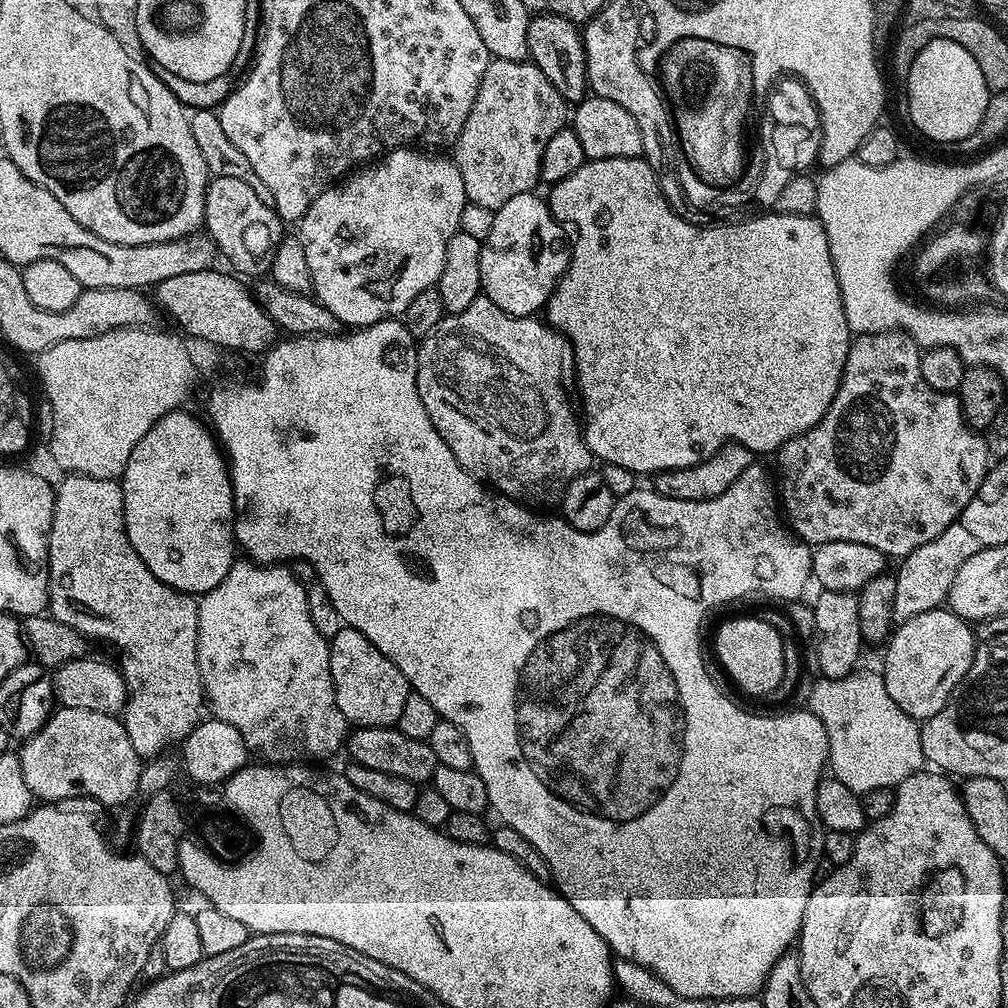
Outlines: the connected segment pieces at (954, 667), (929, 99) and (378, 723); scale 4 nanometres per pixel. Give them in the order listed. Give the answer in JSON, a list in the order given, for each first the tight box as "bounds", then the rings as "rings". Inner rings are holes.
[{"bounds":[882,607,978,722],"rings":[[[947,607],[926,610],[926,614],[918,614],[903,621],[886,641],[888,653],[884,656],[882,675],[886,690],[890,690],[890,698],[894,698],[894,702],[898,702],[898,706],[906,710],[906,714],[910,714],[917,722],[929,720],[931,716],[938,714],[938,710],[942,710],[942,706],[946,706],[958,682],[966,678],[966,670],[970,670],[970,662],[977,647],[978,640],[974,635],[973,625]]]},{"bounds":[906,40,990,146],"rings":[[[935,40],[927,44],[914,58],[906,77],[908,83],[908,116],[912,124],[928,140],[937,140],[941,146],[954,143],[972,134],[986,111],[990,95],[986,86],[986,78],[982,78],[982,70],[978,70],[978,62],[974,62],[974,54],[962,50],[958,42]]]},{"bounds":[328,626,410,728],"rings":[[[347,626],[330,638],[328,649],[334,698],[349,725],[361,728],[395,726],[398,718],[402,718],[402,705],[410,691],[402,670],[398,670],[398,666],[394,666],[394,662],[390,662],[390,658],[386,658],[386,654],[382,654],[382,650],[378,650],[378,646],[374,646],[361,632]]]}]

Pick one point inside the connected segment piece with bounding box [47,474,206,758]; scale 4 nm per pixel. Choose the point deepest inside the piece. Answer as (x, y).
(98, 585)

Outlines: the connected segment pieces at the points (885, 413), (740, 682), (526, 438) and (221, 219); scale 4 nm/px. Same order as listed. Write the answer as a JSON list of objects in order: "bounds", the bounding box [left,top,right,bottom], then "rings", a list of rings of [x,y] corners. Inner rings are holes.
[{"bounds":[774,331,988,558],"rings":[[[902,331],[879,332],[878,334],[857,335],[848,348],[846,366],[842,370],[842,382],[838,386],[838,394],[834,394],[834,402],[830,402],[830,410],[810,430],[790,438],[775,453],[774,459],[780,467],[778,472],[778,496],[782,501],[782,512],[793,532],[809,546],[826,542],[862,542],[862,546],[874,546],[885,558],[903,558],[910,555],[918,546],[926,546],[946,526],[960,519],[962,510],[976,499],[976,491],[982,486],[984,477],[988,475],[988,444],[977,429],[970,427],[964,420],[959,395],[951,392],[939,392],[926,386],[926,378],[920,373],[920,357],[922,349]]]},{"bounds":[716,616,784,696],"rings":[[[740,616],[737,620],[728,620],[716,632],[716,656],[728,676],[748,696],[769,696],[775,693],[776,687],[782,682],[784,673],[784,639],[766,621],[757,616]]]},{"bounds":[416,294,594,506],"rings":[[[481,294],[474,302],[470,302],[470,306],[466,306],[466,310],[445,315],[444,321],[429,336],[419,341],[416,354],[416,385],[422,398],[422,406],[426,406],[426,414],[430,414],[430,422],[434,422],[438,434],[442,434],[442,442],[450,446],[450,454],[458,458],[458,462],[475,480],[487,484],[502,496],[509,496],[511,500],[521,501],[528,506],[552,504],[555,500],[557,503],[569,482],[578,474],[589,471],[594,464],[594,457],[584,440],[577,413],[576,416],[572,413],[572,404],[564,393],[563,382],[560,381],[560,344],[562,348],[561,337],[543,319],[506,314],[498,310],[498,306],[494,306],[494,302],[490,302],[487,296]]]},{"bounds":[203,176,282,278],"rings":[[[212,176],[209,179],[203,227],[216,243],[217,253],[223,259],[225,256],[237,268],[237,273],[245,272],[240,274],[260,278],[271,269],[274,250],[280,245],[282,221],[277,216],[275,207],[261,202],[254,190],[246,186],[246,182],[241,182],[239,178],[221,176]]]}]

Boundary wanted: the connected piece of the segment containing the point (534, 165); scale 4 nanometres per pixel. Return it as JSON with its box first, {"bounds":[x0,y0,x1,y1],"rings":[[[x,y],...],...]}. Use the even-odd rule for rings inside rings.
{"bounds":[454,59,570,209],"rings":[[[489,59],[486,66],[486,74],[482,74],[482,82],[478,86],[478,98],[474,98],[474,106],[470,106],[470,114],[466,118],[466,122],[462,126],[462,130],[458,134],[454,145],[454,163],[458,166],[458,170],[462,174],[462,186],[468,195],[468,203],[477,204],[478,206],[486,206],[490,209],[498,209],[506,202],[510,202],[510,198],[518,198],[518,194],[526,194],[535,189],[535,184],[541,183],[540,167],[542,166],[542,150],[546,150],[546,142],[550,142],[550,138],[554,134],[558,134],[558,130],[562,130],[566,126],[566,121],[570,116],[569,101],[562,98],[562,94],[558,94],[558,90],[554,90],[554,85],[550,82],[550,78],[546,78],[546,74],[542,74],[542,70],[538,70],[538,66],[528,60],[498,60]]]}

